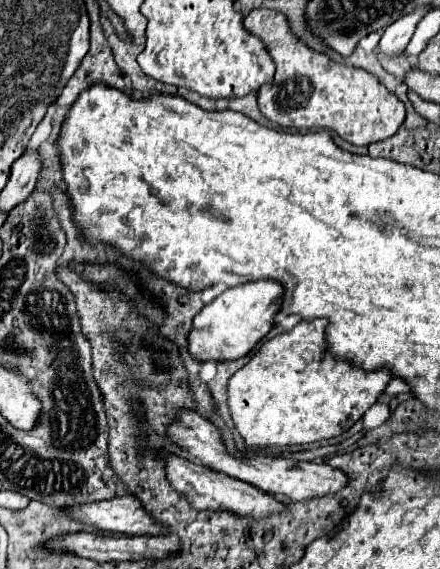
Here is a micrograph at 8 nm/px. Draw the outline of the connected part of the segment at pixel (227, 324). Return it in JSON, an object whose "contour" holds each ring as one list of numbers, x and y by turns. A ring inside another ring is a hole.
{"contour":[[251,282,235,288,227,288,213,302,205,304,195,316,189,350,199,362,227,362,249,354,255,344,271,330,273,318,281,308,281,286,277,282]]}

